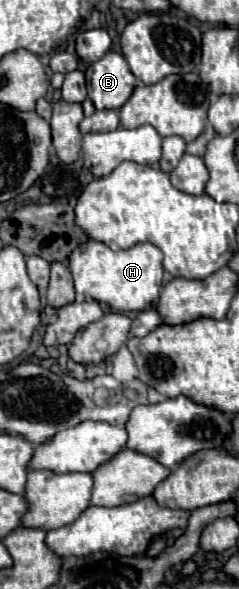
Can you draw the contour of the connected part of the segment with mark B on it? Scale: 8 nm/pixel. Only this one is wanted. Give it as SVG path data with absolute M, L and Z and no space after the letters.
M112 50L86 70L86 80L88 98L96 110L118 110L136 86L136 76L130 72L124 56Z

